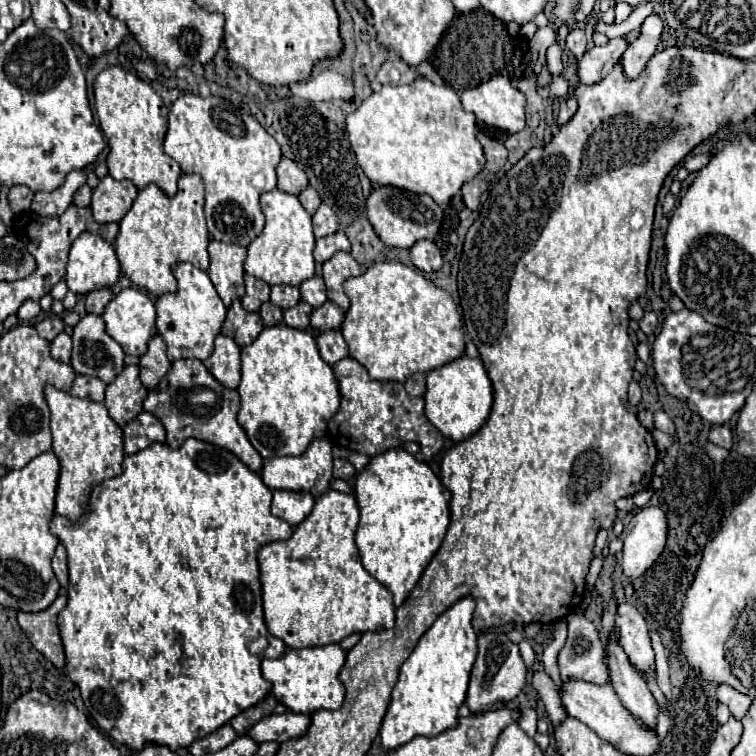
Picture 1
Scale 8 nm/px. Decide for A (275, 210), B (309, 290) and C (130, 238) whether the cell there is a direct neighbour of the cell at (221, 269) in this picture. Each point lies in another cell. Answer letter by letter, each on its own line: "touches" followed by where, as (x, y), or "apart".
A: touches (245, 260)
B: apart
C: touches (208, 254)

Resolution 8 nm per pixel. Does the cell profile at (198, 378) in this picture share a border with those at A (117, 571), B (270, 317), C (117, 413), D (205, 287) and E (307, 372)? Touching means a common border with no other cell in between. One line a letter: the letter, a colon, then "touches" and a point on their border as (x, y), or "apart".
A: touches (219, 447)
B: apart
C: touches (143, 399)
D: touches (187, 357)
E: touches (243, 428)

